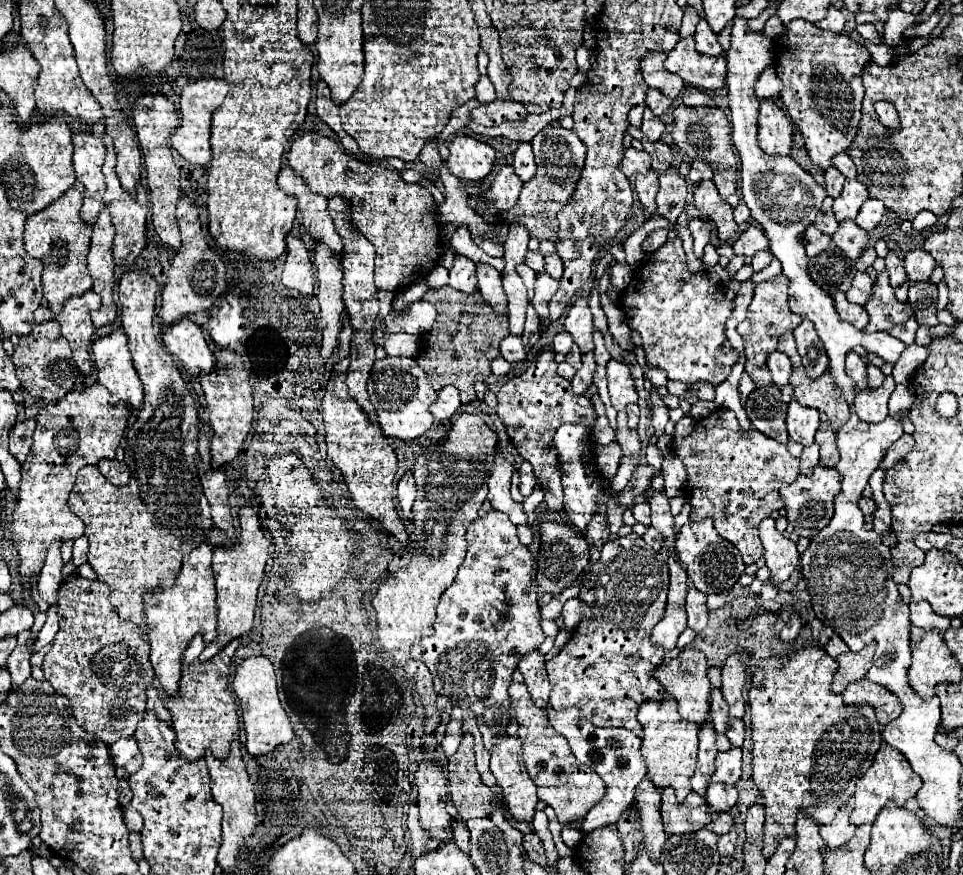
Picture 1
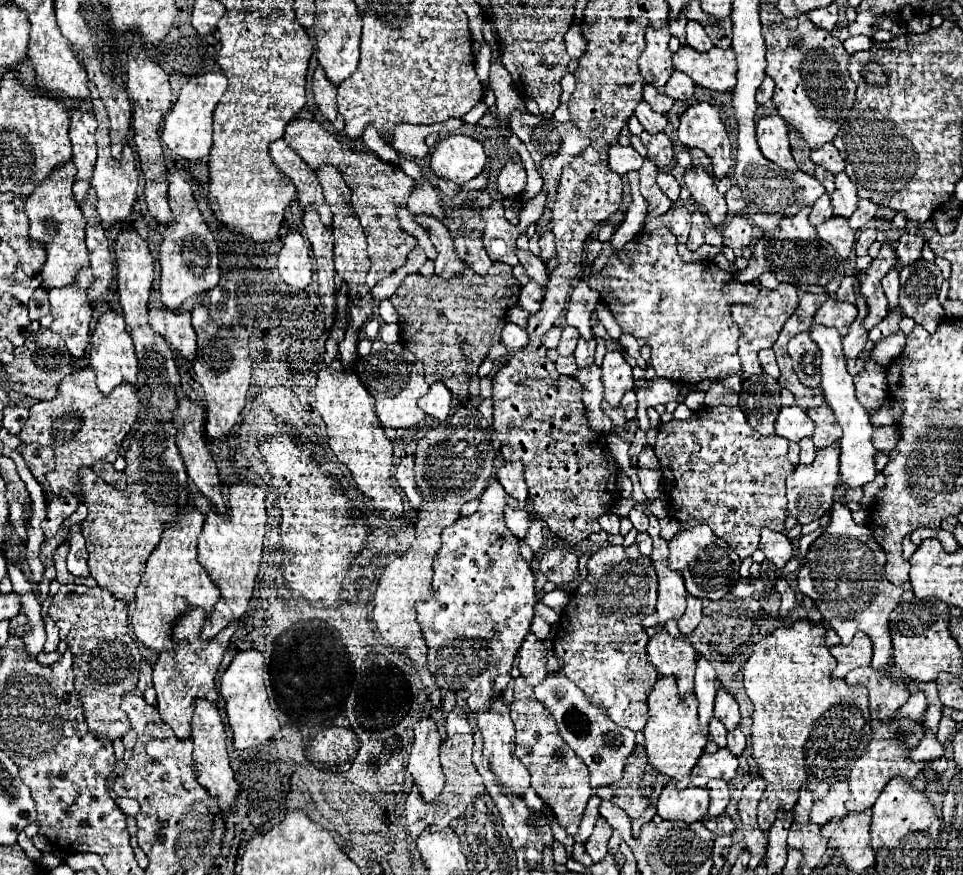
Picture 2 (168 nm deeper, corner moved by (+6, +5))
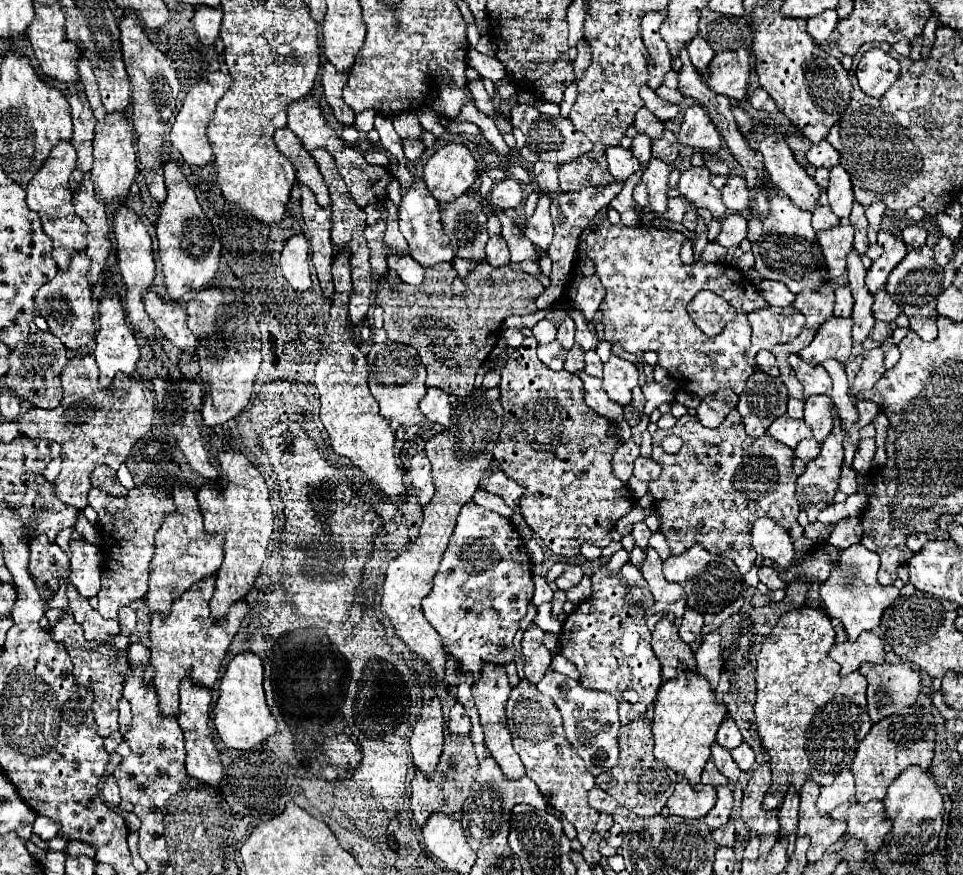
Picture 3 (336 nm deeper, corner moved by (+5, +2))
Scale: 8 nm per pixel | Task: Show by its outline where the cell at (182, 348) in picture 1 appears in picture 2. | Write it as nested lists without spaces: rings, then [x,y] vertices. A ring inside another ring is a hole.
[[[166,308],[150,310],[150,326],[162,334],[184,358],[196,356],[196,334],[190,324],[190,312],[172,312]]]

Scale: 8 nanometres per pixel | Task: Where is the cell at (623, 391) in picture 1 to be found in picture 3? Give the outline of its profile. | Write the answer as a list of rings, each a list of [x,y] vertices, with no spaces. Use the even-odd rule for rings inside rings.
[[[611,355],[603,365],[603,389],[611,397],[611,401],[619,405],[627,405],[631,401],[631,389],[637,387],[639,371],[633,363]]]

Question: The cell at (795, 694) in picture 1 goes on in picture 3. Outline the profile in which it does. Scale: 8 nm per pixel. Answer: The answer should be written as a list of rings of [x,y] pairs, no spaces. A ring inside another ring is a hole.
[[[797,609],[787,611],[773,631],[763,641],[763,647],[757,655],[757,701],[755,701],[755,717],[757,717],[757,733],[765,753],[769,755],[773,781],[763,799],[763,809],[775,811],[781,807],[785,793],[793,787],[801,791],[807,779],[813,779],[817,785],[833,783],[835,775],[847,769],[853,763],[855,749],[861,739],[871,729],[871,719],[867,713],[865,687],[867,681],[863,675],[851,673],[847,677],[839,677],[839,665],[829,657],[829,649],[835,643],[835,631],[831,619],[821,609]]]

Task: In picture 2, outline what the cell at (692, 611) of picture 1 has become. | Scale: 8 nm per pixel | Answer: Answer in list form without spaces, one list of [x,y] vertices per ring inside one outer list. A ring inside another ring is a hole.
[[[688,596],[688,608],[686,608],[684,616],[678,620],[680,632],[684,636],[688,636],[700,624],[700,618],[702,618],[702,600],[698,600],[694,596]]]

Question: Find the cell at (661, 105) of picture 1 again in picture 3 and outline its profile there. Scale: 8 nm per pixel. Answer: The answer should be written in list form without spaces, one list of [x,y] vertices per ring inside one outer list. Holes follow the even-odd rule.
[[[647,85],[641,89],[641,99],[645,101],[645,107],[647,107],[653,115],[657,115],[661,121],[669,121],[669,119],[675,119],[675,117],[677,117],[677,105],[663,101],[663,99],[661,99],[651,87],[647,87]]]

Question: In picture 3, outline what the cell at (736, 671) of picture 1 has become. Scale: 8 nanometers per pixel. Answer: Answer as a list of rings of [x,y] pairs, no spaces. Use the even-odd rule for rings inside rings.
[[[727,715],[721,725],[719,725],[719,731],[717,731],[717,743],[721,747],[727,747],[727,749],[733,749],[737,747],[739,743],[743,743],[743,737],[741,737],[741,731],[739,727],[735,725],[735,721]]]

